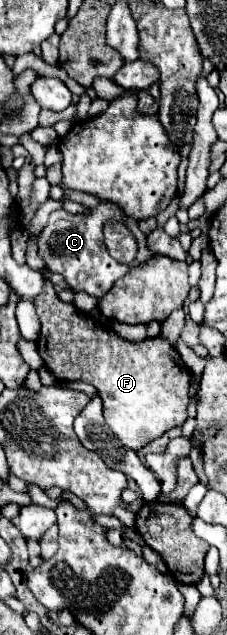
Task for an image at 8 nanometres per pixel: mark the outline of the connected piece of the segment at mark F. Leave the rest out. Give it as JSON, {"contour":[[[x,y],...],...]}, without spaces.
{"contour":[[[48,280],[34,306],[42,322],[42,334],[36,344],[44,366],[60,382],[80,380],[96,386],[104,402],[104,420],[124,446],[138,450],[166,430],[186,422],[190,370],[170,342],[160,336],[150,344],[146,340],[128,342],[120,338],[114,330],[98,326],[74,304],[62,302]]]}

